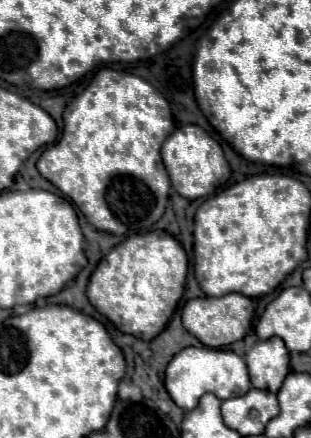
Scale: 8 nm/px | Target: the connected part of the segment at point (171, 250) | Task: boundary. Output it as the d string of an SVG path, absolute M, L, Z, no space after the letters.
M150 231L144 235L132 235L100 259L98 267L90 275L86 295L90 303L116 325L118 331L150 341L164 331L170 321L184 293L186 271L188 257L170 233Z

